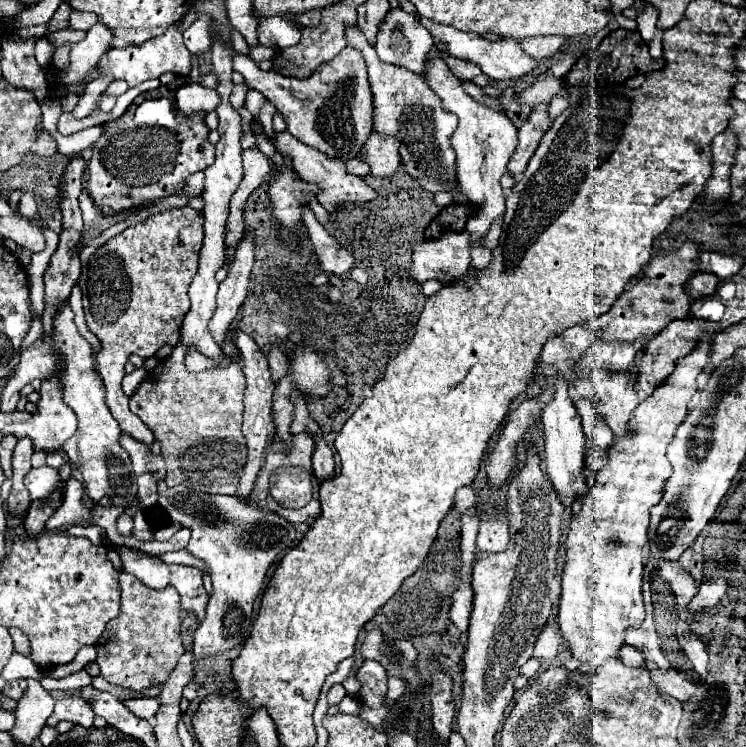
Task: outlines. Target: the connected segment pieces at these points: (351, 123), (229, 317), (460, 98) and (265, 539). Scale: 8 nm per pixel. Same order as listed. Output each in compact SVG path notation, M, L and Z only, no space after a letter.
M344 48L336 58L324 62L314 76L296 80L274 70L264 72L250 56L234 52L234 70L246 80L246 86L262 92L284 116L288 132L304 144L326 156L348 162L356 158L372 132L372 92L366 76L366 64L354 48Z
M246 232L244 238L240 240L238 248L236 248L236 256L234 262L228 270L226 280L220 284L218 288L218 296L216 296L216 312L208 324L210 334L214 336L214 340L218 344L224 344L226 340L226 332L240 308L240 304L246 298L246 286L248 286L248 276L250 270L256 262L256 254L254 254L254 234Z
M430 48L426 56L426 82L442 98L442 108L458 116L458 128L452 134L452 146L458 156L456 164L458 164L460 190L472 204L472 216L468 218L466 230L472 234L472 240L480 240L488 232L490 224L496 218L500 218L500 214L504 214L504 194L500 178L504 176L512 150L516 150L518 144L516 126L504 114L494 112L488 106L482 106L476 100L472 100L464 92L460 80L444 64L436 48Z
M158 482L158 504L172 520L192 530L188 552L210 566L214 590L206 606L206 618L194 632L194 658L202 660L234 646L244 646L252 628L254 600L262 594L268 568L296 540L294 524L274 512L252 508L236 496L214 496L184 486L172 490L164 482Z

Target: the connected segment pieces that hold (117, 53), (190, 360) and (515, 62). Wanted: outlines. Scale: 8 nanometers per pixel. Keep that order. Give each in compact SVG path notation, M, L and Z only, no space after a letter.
M170 26L162 36L156 40L148 40L142 46L132 46L132 48L114 48L106 52L100 58L102 74L112 74L116 80L126 80L128 86L138 86L146 80L160 78L166 72L178 74L178 76L188 76L190 74L190 52L184 46L182 34L176 30L176 26Z
M188 348L184 362L188 366L188 372L202 372L202 370L208 370L208 368L214 368L220 364L212 358L206 358L202 352L196 352L196 348Z
M426 20L426 28L430 34L442 38L448 44L448 50L454 58L462 58L462 60L470 60L474 64L478 64L482 68L482 72L492 78L492 80L510 80L510 78L524 78L526 74L532 74L540 64L538 60L534 60L532 56L528 56L520 44L516 44L516 40L500 40L500 42L490 42L478 34L472 32L462 32L456 30L452 26L444 26L444 24L432 24L432 20Z

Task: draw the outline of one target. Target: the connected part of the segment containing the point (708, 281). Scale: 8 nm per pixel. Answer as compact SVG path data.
M700 272L700 274L694 274L690 280L688 280L688 294L694 298L706 298L706 296L714 296L716 294L716 288L718 288L718 282L720 278L712 272Z

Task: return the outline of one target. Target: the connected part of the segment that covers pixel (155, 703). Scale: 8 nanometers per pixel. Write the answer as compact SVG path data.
M134 698L134 700L124 700L124 704L130 708L130 712L134 712L140 718L152 720L160 708L160 700L158 698Z

